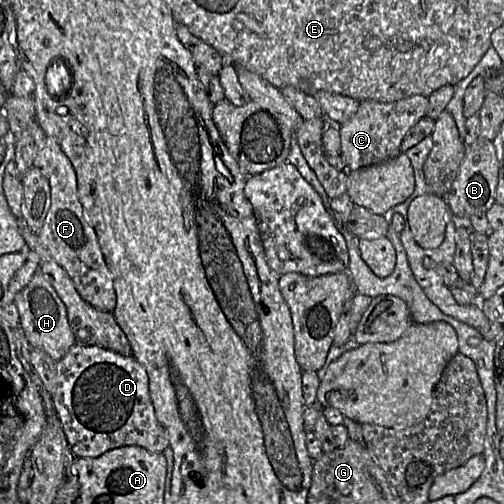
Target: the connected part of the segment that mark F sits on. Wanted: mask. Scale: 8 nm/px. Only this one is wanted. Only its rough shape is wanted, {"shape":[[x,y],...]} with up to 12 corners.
{"shape":[[54,137],[33,166],[51,205],[38,232],[81,298],[113,313],[111,271]]}

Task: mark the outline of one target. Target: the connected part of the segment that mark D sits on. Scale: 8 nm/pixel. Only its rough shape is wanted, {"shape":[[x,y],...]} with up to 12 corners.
{"shape":[[73,345],[50,395],[77,458],[169,447],[132,356]]}

